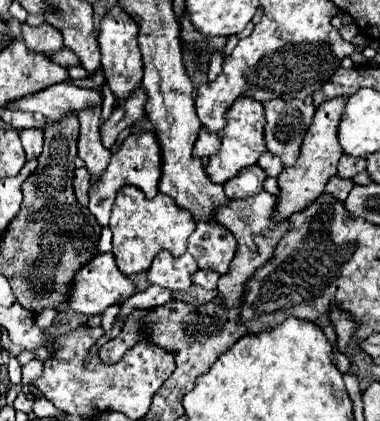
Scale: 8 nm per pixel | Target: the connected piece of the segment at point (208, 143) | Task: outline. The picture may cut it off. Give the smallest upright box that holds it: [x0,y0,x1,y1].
[194,128,220,158]

